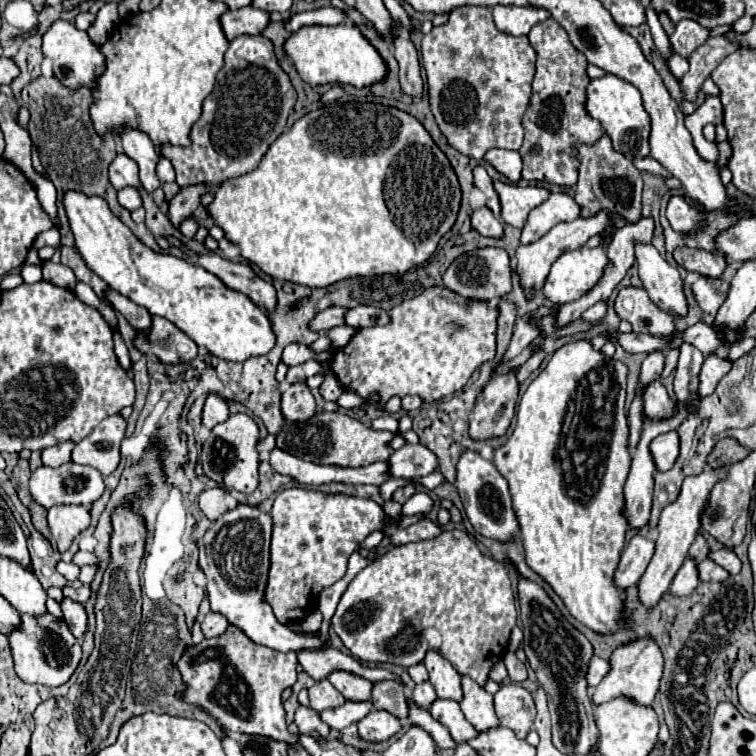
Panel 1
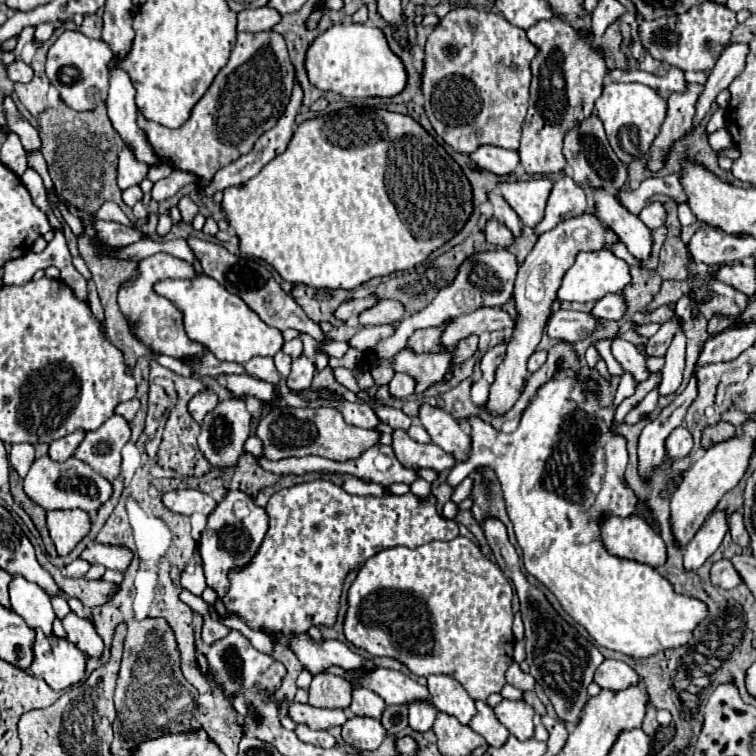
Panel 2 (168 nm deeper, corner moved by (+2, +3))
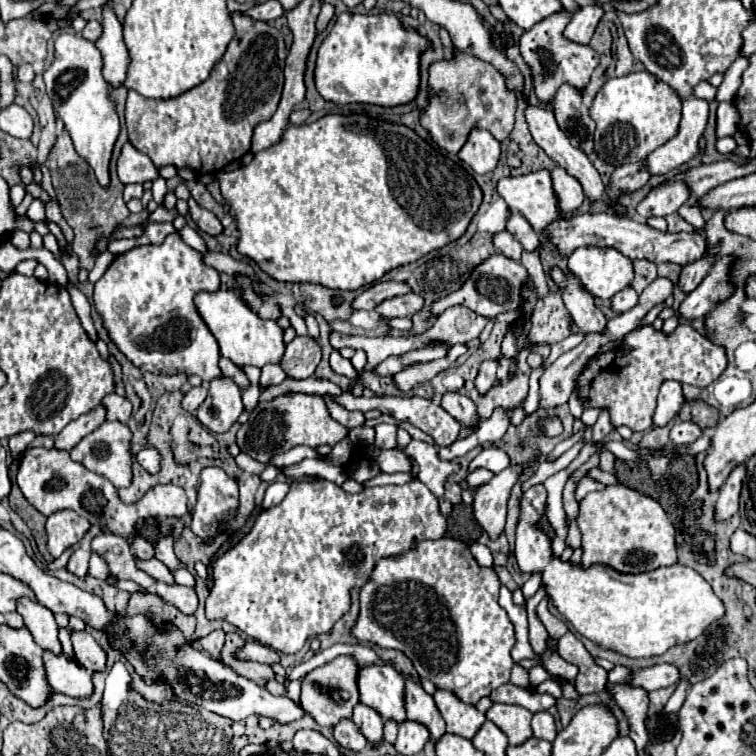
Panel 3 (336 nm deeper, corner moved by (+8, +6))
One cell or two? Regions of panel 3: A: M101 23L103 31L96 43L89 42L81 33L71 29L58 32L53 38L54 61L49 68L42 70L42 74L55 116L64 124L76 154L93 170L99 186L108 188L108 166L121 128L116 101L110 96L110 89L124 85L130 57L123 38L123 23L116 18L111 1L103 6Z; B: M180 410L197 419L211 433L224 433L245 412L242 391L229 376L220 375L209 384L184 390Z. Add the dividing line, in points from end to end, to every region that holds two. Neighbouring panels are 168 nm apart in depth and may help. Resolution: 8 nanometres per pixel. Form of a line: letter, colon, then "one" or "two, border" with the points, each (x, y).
A: two, border (96, 43), (95, 47), (101, 53), (102, 58), (102, 75), (111, 87)
B: two, border (207, 386), (206, 395), (197, 407), (196, 416)

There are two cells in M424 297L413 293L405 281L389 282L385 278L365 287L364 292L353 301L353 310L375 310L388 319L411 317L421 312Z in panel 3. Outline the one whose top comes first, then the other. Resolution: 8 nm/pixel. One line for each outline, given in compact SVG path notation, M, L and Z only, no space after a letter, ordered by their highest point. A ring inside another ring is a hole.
M383 278L375 284L365 287L364 292L353 301L353 310L375 310L384 300L410 292L413 290L407 282L389 282Z
M410 292L409 294L384 300L384 302L376 307L375 311L388 319L411 317L422 311L424 303L424 297L420 297L420 294Z

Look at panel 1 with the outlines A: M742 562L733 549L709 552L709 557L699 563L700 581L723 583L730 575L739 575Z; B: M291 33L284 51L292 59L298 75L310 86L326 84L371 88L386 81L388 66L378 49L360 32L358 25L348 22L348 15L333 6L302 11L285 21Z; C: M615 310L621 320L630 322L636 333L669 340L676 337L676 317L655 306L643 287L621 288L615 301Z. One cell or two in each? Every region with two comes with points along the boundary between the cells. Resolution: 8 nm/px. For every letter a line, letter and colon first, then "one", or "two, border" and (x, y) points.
A: two, border (709, 557), (720, 565), (731, 574)
B: two, border (347, 22), (335, 25), (306, 25), (291, 33)
C: one

